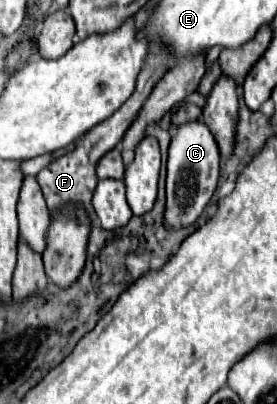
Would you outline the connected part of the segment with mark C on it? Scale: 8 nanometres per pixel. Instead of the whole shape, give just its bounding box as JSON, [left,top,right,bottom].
[164,120,220,230]

